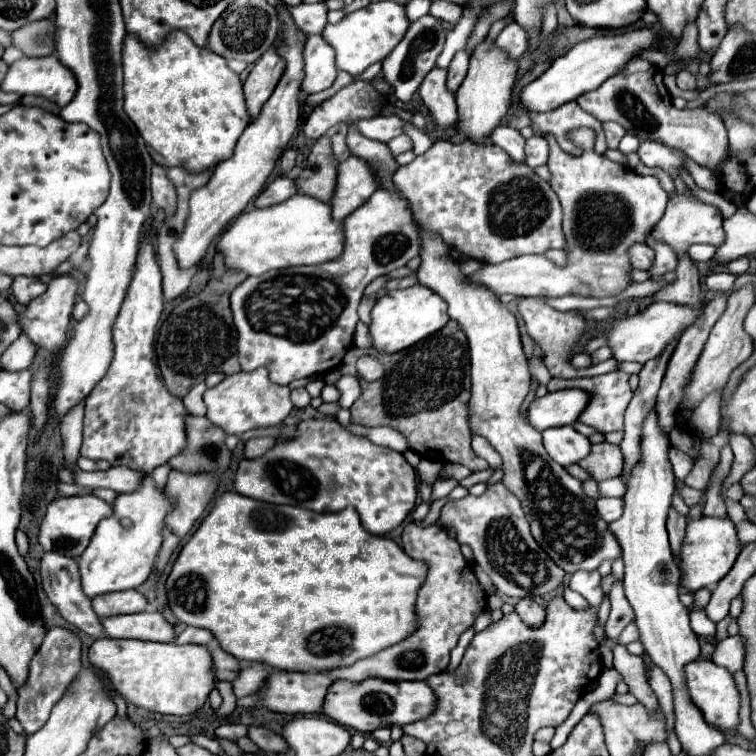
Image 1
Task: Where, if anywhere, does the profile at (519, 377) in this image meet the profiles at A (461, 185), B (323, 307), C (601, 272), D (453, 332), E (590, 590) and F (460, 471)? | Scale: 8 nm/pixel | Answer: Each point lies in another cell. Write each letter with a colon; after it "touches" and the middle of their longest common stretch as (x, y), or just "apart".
A: touches (436, 234)
B: touches (420, 239)
C: touches (482, 285)
D: touches (469, 371)
E: touches (584, 570)
F: apart

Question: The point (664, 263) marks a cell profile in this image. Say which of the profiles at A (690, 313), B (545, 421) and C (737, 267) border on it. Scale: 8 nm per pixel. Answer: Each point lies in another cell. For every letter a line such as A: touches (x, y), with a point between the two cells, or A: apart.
A: apart
B: apart
C: apart

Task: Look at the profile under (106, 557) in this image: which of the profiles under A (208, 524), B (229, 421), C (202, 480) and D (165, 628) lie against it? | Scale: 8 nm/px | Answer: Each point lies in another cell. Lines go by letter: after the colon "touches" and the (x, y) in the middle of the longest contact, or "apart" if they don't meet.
A: apart
B: apart
C: touches (175, 504)
D: apart

